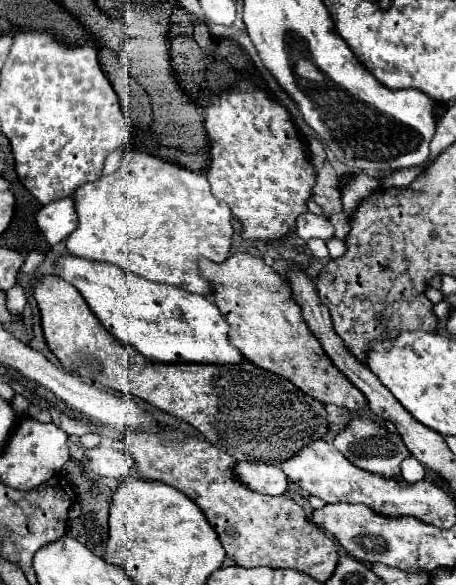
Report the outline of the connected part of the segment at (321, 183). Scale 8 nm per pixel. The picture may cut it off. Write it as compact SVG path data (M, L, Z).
M324 161L324 167L318 171L316 181L318 183L314 187L314 201L324 209L326 217L330 217L332 213L340 213L342 203L340 203L338 177L336 177L336 173L328 161Z

